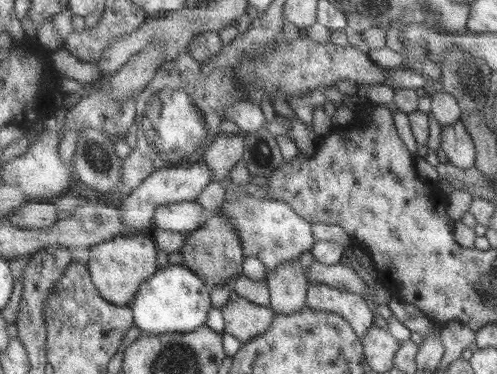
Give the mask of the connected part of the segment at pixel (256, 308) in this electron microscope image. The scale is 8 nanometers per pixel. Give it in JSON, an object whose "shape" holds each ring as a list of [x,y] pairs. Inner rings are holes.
{"shape":[[[233,290],[229,296],[228,302],[220,308],[225,322],[224,333],[245,343],[270,328],[275,318],[271,307],[260,306]]]}

